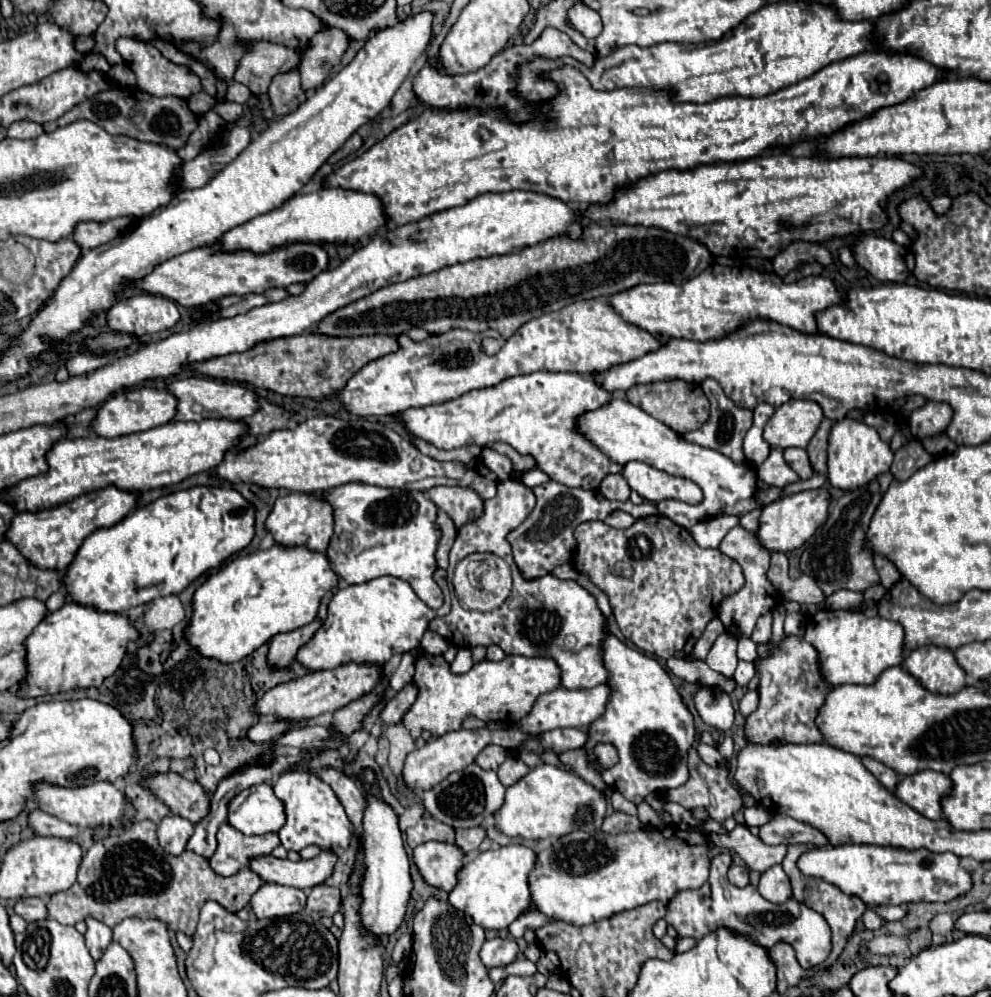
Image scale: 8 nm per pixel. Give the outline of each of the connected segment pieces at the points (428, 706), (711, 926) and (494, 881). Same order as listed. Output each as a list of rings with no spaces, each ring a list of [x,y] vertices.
[[[420,653],[414,665],[414,685],[418,687],[418,697],[402,717],[402,725],[410,731],[414,741],[422,731],[430,731],[434,737],[446,735],[448,731],[458,731],[466,717],[500,721],[502,725],[516,723],[522,719],[522,715],[526,715],[526,711],[530,711],[538,695],[560,687],[558,665],[546,657],[508,655],[498,663],[486,659],[462,675],[452,673],[442,655]]]
[[[728,851],[716,855],[710,861],[708,881],[700,889],[680,891],[668,903],[668,911],[666,911],[664,919],[668,925],[672,925],[676,929],[678,937],[702,939],[710,931],[726,927],[734,935],[744,935],[752,943],[766,947],[766,949],[774,947],[780,941],[792,945],[792,949],[796,951],[798,963],[806,969],[822,963],[832,951],[830,939],[822,939],[822,935],[828,933],[828,923],[822,919],[822,915],[818,915],[816,911],[810,911],[810,907],[802,907],[802,903],[798,903],[794,897],[790,897],[786,903],[774,905],[774,903],[766,901],[754,885],[746,885],[744,889],[734,887],[726,877],[730,863],[732,863],[732,859],[730,859]]]
[[[522,845],[492,847],[472,861],[466,861],[458,871],[458,883],[448,893],[448,903],[472,917],[482,929],[506,929],[518,915],[530,907],[530,889],[526,875],[534,867],[534,851]]]

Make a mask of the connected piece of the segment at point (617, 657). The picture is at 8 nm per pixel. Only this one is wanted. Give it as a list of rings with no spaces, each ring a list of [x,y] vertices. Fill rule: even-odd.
[[[610,631],[602,639],[600,651],[602,665],[608,671],[606,685],[610,687],[610,697],[604,715],[588,727],[584,751],[588,753],[588,761],[600,771],[604,783],[638,805],[648,793],[680,787],[682,783],[686,783],[686,753],[696,741],[694,719],[692,713],[682,705],[674,683],[656,659],[630,649]],[[598,743],[610,743],[616,747],[616,765],[608,769],[598,765],[596,757],[592,755],[592,749]]]

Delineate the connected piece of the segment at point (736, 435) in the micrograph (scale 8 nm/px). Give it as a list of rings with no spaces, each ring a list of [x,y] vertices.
[[[714,379],[702,381],[702,389],[704,389],[706,399],[710,401],[710,419],[708,419],[708,423],[704,423],[700,429],[684,433],[684,439],[690,441],[690,443],[696,443],[696,445],[714,449],[714,451],[726,455],[728,459],[732,459],[734,463],[744,465],[744,463],[746,463],[746,457],[744,457],[744,451],[742,451],[742,441],[744,441],[746,431],[750,429],[752,411],[734,405],[732,399],[728,399],[728,397],[724,395],[724,391],[716,391],[718,387],[716,387],[716,381],[714,381]]]

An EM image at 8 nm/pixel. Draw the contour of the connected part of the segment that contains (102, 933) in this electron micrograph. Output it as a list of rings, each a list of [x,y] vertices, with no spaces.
[[[86,919],[86,925],[88,925],[88,931],[86,931],[86,947],[92,955],[92,959],[100,959],[102,953],[106,951],[106,947],[112,943],[112,929],[106,927],[104,923],[98,923],[96,919]]]

